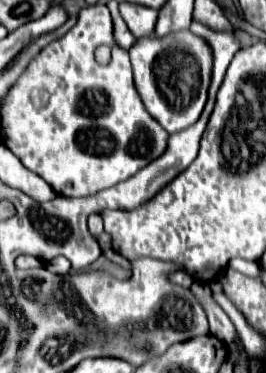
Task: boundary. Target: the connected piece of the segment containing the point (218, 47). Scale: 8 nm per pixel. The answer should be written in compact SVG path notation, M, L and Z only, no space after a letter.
M192 19L190 31L194 35L206 39L208 45L212 47L212 51L214 51L214 73L212 73L210 93L216 93L222 79L224 79L224 73L226 73L232 57L240 49L240 41L234 35L234 31L214 31L214 29L210 29L208 25L204 25L204 23L196 21L196 19Z

